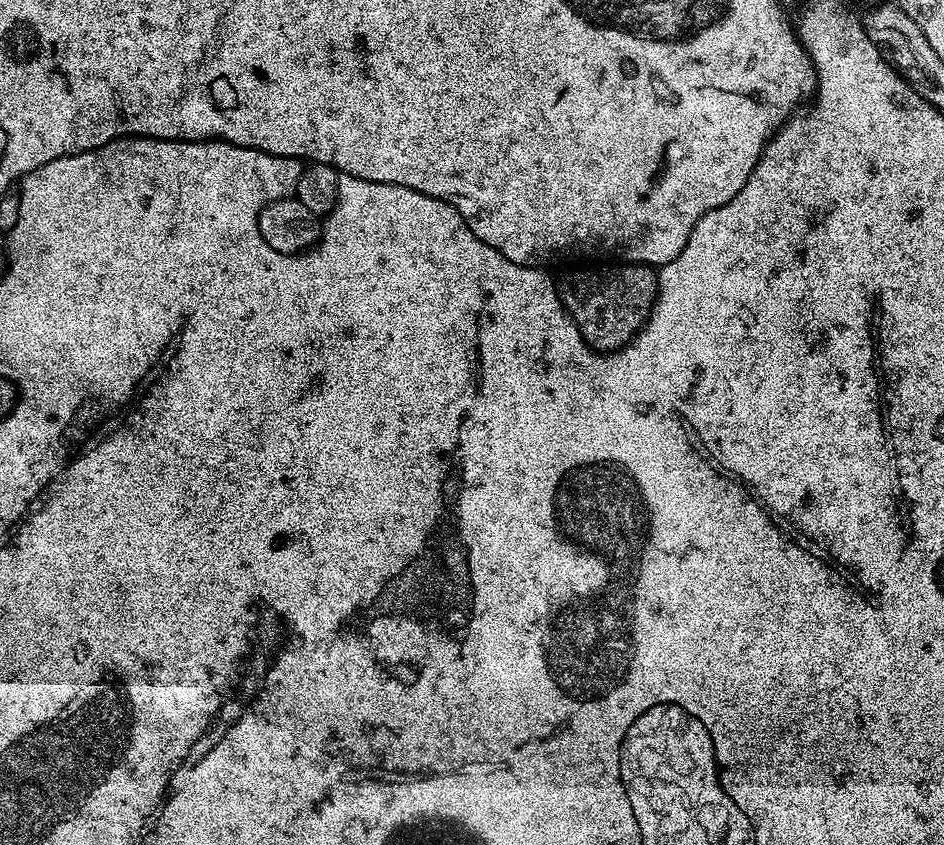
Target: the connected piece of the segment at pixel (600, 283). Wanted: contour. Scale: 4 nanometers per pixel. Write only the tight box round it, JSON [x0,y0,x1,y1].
[558,262,657,354]

